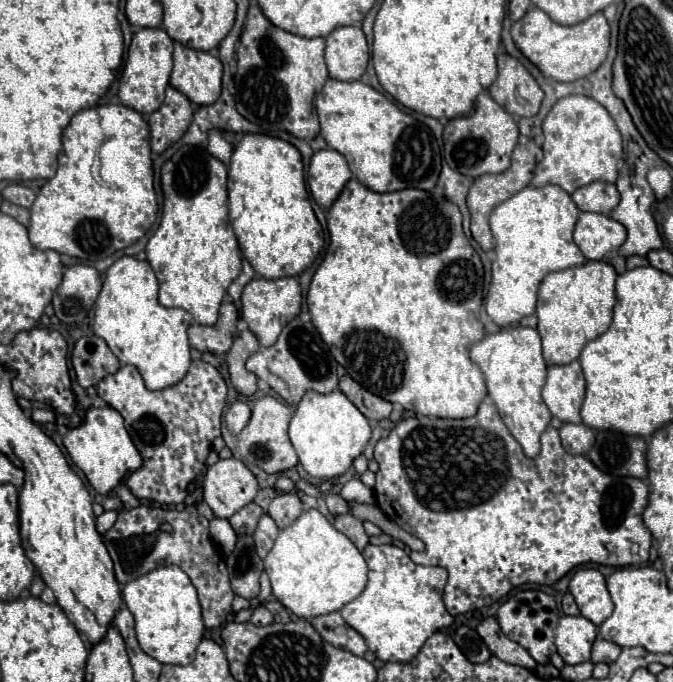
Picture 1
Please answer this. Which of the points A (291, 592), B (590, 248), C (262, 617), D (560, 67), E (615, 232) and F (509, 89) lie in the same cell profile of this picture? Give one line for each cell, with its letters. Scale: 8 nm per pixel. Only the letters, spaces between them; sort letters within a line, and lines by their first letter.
A
B E
C
D
F

